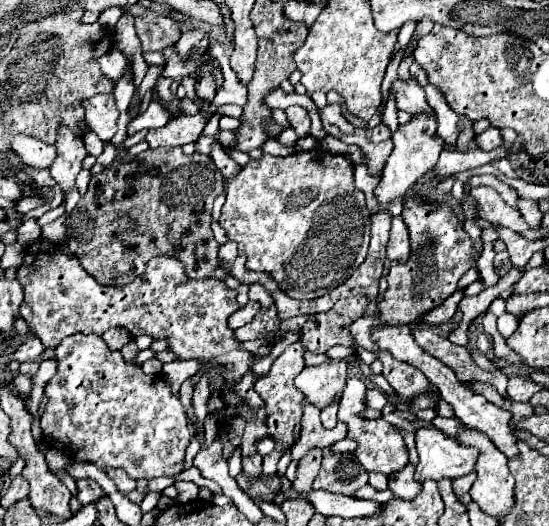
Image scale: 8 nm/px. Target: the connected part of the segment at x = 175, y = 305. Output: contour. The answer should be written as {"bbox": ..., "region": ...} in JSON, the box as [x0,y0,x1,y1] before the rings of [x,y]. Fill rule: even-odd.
{"bbox":[16,240,268,460],"region":[[[36,240],[24,256],[22,266],[16,272],[18,282],[22,284],[24,290],[24,302],[20,306],[20,314],[30,326],[30,330],[42,340],[42,344],[48,346],[58,346],[62,338],[72,336],[72,334],[98,334],[102,336],[106,330],[114,327],[128,328],[132,336],[146,334],[154,340],[168,340],[168,350],[178,356],[178,360],[198,360],[202,364],[210,364],[210,368],[200,368],[190,380],[192,384],[198,384],[200,378],[208,378],[210,382],[210,398],[208,398],[208,414],[218,416],[218,436],[222,446],[224,446],[224,458],[228,460],[236,450],[240,450],[240,458],[250,458],[258,452],[258,442],[268,438],[268,426],[264,426],[264,408],[250,408],[246,400],[236,392],[236,382],[242,380],[244,374],[252,372],[252,362],[258,360],[252,352],[246,352],[242,348],[242,342],[236,340],[234,330],[228,326],[228,316],[238,310],[236,302],[236,290],[228,288],[226,282],[218,278],[206,278],[206,280],[192,280],[186,276],[186,270],[176,258],[168,256],[156,256],[146,264],[146,272],[138,276],[134,282],[130,282],[124,288],[114,288],[114,286],[100,286],[86,270],[80,266],[76,256],[68,256],[58,250],[56,244]],[[234,420],[246,420],[246,428],[240,440],[240,446],[234,448],[228,434],[232,430]]]}

